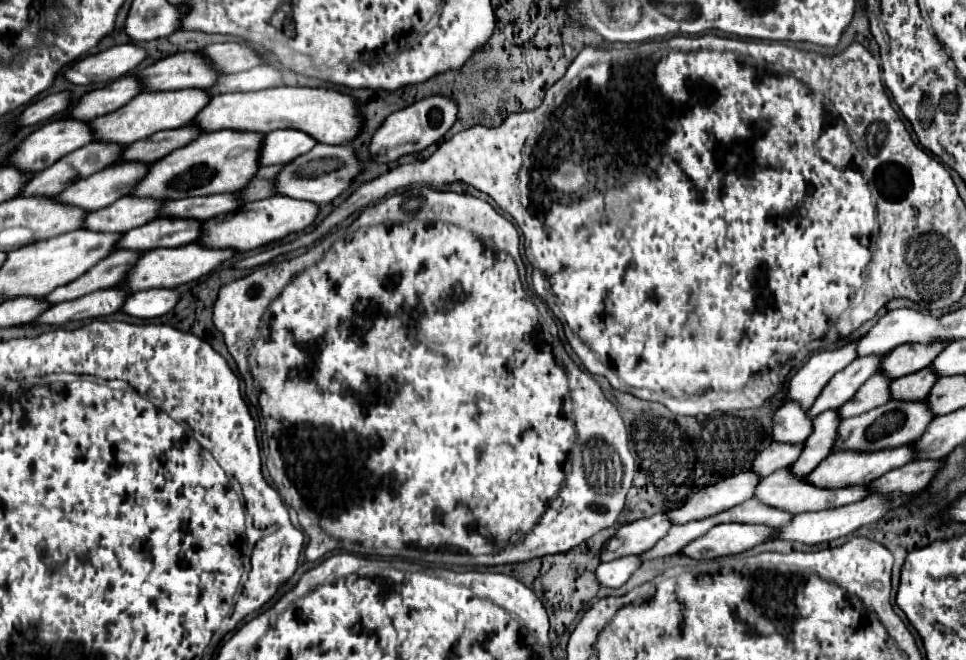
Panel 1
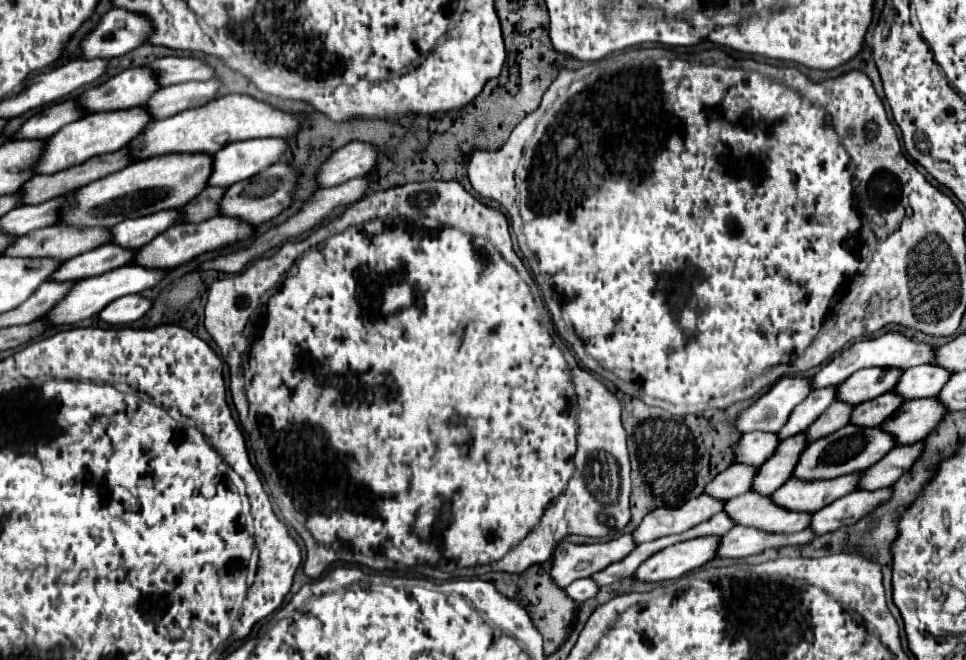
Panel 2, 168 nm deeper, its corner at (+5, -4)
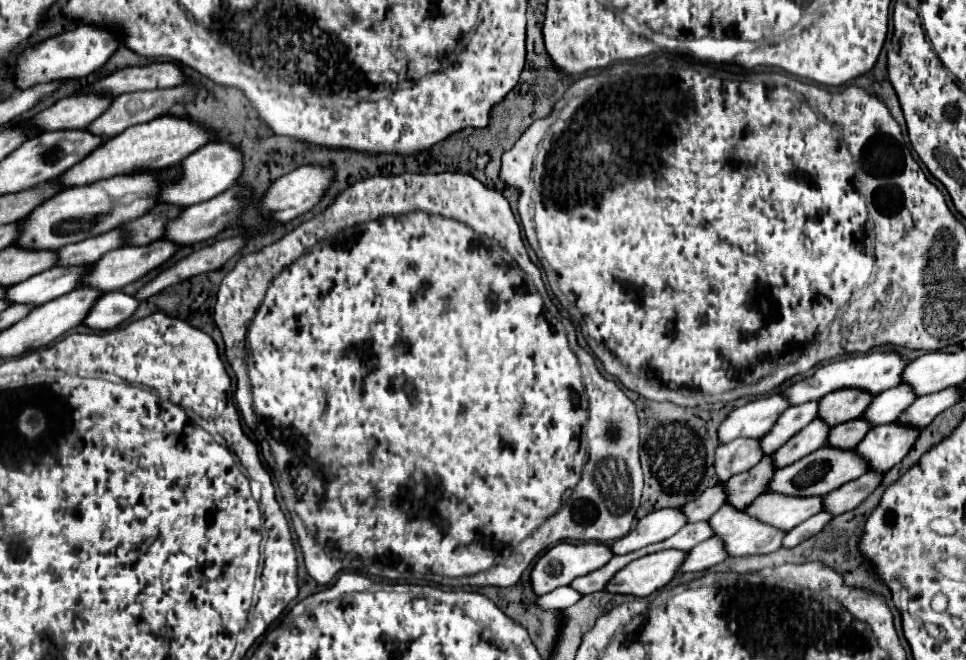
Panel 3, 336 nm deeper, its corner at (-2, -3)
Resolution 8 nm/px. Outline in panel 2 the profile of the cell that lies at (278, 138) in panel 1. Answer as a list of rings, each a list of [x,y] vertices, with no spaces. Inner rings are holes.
[[[249,139],[235,141],[219,149],[213,159],[209,187],[229,187],[241,179],[257,175],[257,171],[277,163],[285,151],[285,139]]]

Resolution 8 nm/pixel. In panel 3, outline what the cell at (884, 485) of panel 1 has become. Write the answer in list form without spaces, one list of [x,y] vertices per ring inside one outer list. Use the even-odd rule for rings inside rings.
[[[820,512],[820,514],[814,514],[812,518],[804,520],[802,524],[798,524],[796,528],[792,528],[786,538],[784,538],[784,548],[792,548],[792,546],[798,546],[800,542],[812,538],[814,534],[818,534],[820,530],[824,530],[824,526],[828,526],[828,522],[832,520],[832,514],[828,512]]]

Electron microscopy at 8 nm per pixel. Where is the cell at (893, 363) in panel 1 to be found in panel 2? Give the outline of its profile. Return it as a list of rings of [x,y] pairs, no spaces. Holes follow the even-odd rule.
[[[861,369],[853,373],[847,381],[837,385],[835,397],[841,403],[849,405],[861,405],[865,401],[871,401],[883,393],[889,393],[893,389],[893,383],[897,383],[901,375],[897,371],[879,371],[879,369]]]

